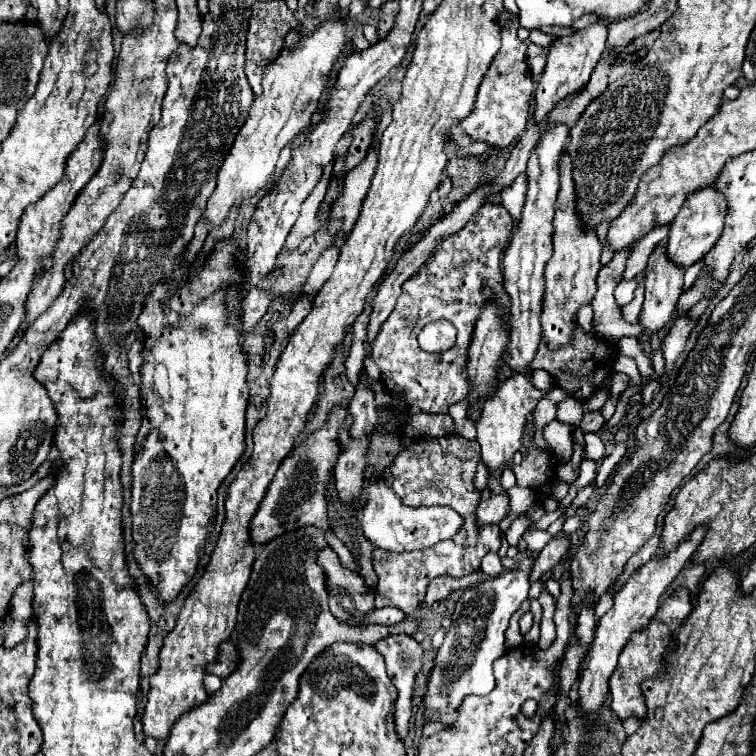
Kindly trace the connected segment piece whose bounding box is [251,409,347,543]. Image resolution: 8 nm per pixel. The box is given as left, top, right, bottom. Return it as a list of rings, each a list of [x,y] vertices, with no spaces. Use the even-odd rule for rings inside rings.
[[[335,409],[327,423],[309,435],[307,441],[301,443],[299,449],[293,449],[289,457],[281,463],[273,483],[267,489],[265,499],[261,501],[253,521],[251,521],[251,537],[255,543],[267,543],[273,537],[279,537],[287,531],[299,529],[303,525],[315,525],[321,529],[329,529],[327,521],[327,505],[325,505],[325,487],[329,481],[329,471],[335,467],[335,457],[339,455],[339,437],[337,431],[347,417],[345,409]]]

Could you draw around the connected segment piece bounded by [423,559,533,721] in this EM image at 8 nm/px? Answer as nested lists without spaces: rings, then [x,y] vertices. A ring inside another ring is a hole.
[[[525,559],[519,563],[519,571],[505,571],[459,593],[455,611],[451,615],[451,627],[435,655],[435,665],[423,697],[425,721],[429,721],[433,713],[447,715],[457,711],[467,695],[487,695],[495,689],[493,661],[505,653],[505,629],[509,619],[527,599],[531,565],[533,561]]]

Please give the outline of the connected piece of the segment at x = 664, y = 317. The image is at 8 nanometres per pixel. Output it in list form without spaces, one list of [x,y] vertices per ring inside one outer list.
[[[659,241],[645,269],[645,303],[639,317],[645,333],[667,327],[677,299],[683,293],[683,271],[683,267],[667,257],[665,241]]]

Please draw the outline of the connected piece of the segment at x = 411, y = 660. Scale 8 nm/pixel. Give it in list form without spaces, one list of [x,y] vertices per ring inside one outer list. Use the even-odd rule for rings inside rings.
[[[405,633],[389,635],[377,641],[375,649],[385,657],[387,675],[397,689],[395,731],[397,731],[397,737],[403,741],[409,731],[413,685],[415,685],[415,677],[421,673],[423,649],[413,637]]]

